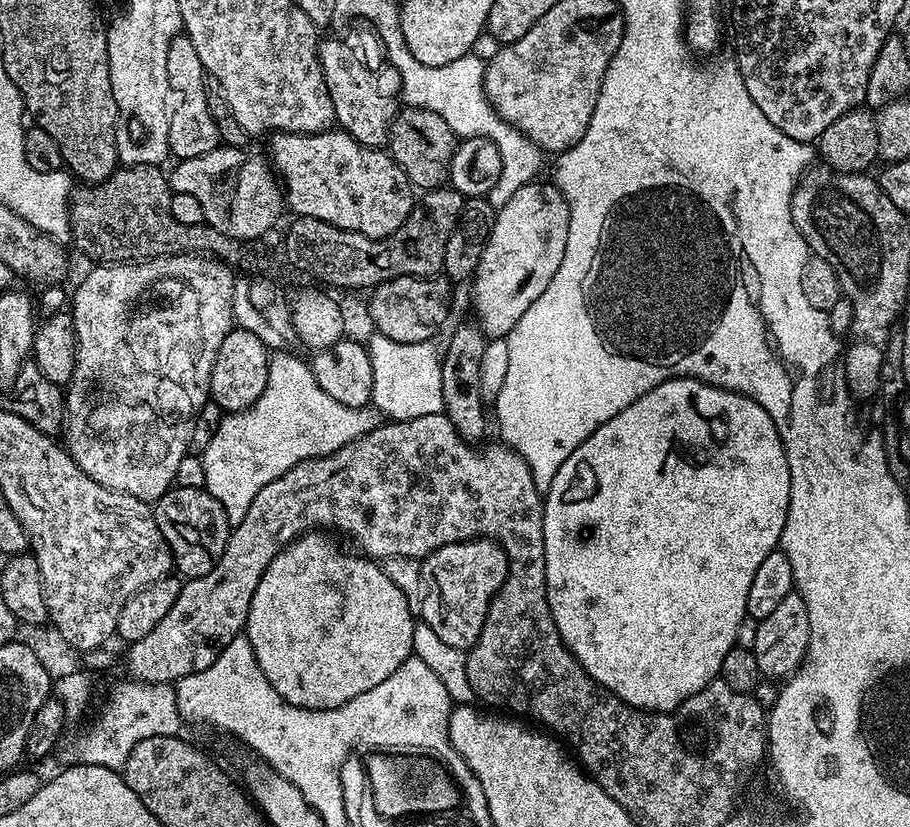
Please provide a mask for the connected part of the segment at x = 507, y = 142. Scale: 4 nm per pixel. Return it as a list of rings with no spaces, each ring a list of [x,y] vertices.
[[[402,45],[391,63],[397,67],[396,72],[400,75],[400,84],[404,87],[405,105],[425,108],[438,114],[438,118],[442,118],[442,122],[446,122],[446,126],[454,130],[457,138],[485,136],[499,146],[504,166],[494,190],[490,190],[487,194],[490,206],[494,206],[497,210],[506,206],[506,202],[514,198],[514,190],[522,190],[522,186],[531,184],[537,179],[532,167],[536,164],[536,155],[541,155],[542,150],[533,140],[527,139],[518,129],[507,124],[492,107],[484,92],[486,64],[483,59],[480,61],[476,54],[469,54],[454,62],[446,62],[446,66],[426,66],[418,62],[414,54],[410,54],[406,45]]]

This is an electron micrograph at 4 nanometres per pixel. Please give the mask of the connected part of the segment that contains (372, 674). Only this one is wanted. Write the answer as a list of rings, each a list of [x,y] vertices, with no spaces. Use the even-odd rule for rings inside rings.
[[[309,530],[297,536],[273,558],[270,566],[266,566],[266,570],[258,582],[258,590],[254,590],[254,598],[250,598],[246,625],[248,641],[254,650],[258,666],[266,674],[270,686],[274,686],[274,690],[278,690],[278,694],[287,704],[292,704],[301,710],[314,710],[315,712],[346,706],[352,698],[356,698],[368,690],[374,690],[374,686],[378,686],[378,682],[386,682],[386,678],[390,678],[390,674],[394,674],[394,670],[398,670],[398,666],[402,666],[402,662],[406,662],[408,657],[413,655],[412,643],[417,624],[417,621],[412,618],[412,612],[414,616],[413,605],[404,597],[404,591],[394,582],[390,582],[383,567],[375,559],[364,554],[351,556],[350,553],[343,552],[330,537],[323,536],[320,532],[323,531]]]

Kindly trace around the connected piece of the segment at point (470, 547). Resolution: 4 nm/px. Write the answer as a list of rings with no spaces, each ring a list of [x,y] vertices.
[[[483,538],[447,544],[423,557],[420,573],[424,579],[424,597],[418,602],[422,620],[447,645],[471,650],[482,634],[492,597],[508,573],[508,558],[503,548]]]

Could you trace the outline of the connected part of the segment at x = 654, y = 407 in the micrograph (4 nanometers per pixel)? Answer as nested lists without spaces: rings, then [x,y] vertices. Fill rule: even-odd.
[[[677,378],[659,384],[654,390],[646,393],[630,406],[626,406],[626,410],[614,414],[614,418],[610,418],[610,422],[598,426],[598,430],[594,430],[594,434],[590,434],[590,438],[586,438],[586,442],[582,442],[582,446],[578,446],[578,450],[574,450],[574,454],[570,454],[570,458],[566,458],[566,462],[562,462],[562,470],[558,470],[558,474],[552,476],[552,482],[547,485],[543,501],[546,594],[562,642],[572,651],[572,656],[576,661],[590,674],[590,678],[597,680],[600,685],[613,692],[622,702],[635,708],[642,708],[645,712],[675,712],[676,707],[682,702],[686,702],[686,698],[698,694],[698,690],[702,690],[719,677],[722,658],[726,658],[726,654],[730,654],[730,650],[737,647],[736,635],[739,634],[740,627],[746,624],[748,615],[746,594],[750,594],[750,582],[754,582],[754,574],[758,571],[758,565],[762,563],[762,558],[766,558],[766,554],[777,551],[782,526],[786,526],[786,514],[790,506],[790,466],[786,462],[786,450],[782,446],[782,438],[778,434],[770,414],[766,414],[766,410],[762,410],[762,406],[758,406],[758,402],[751,396],[744,396],[741,392],[731,392],[729,388],[716,388],[712,384],[706,384],[695,378]]]

